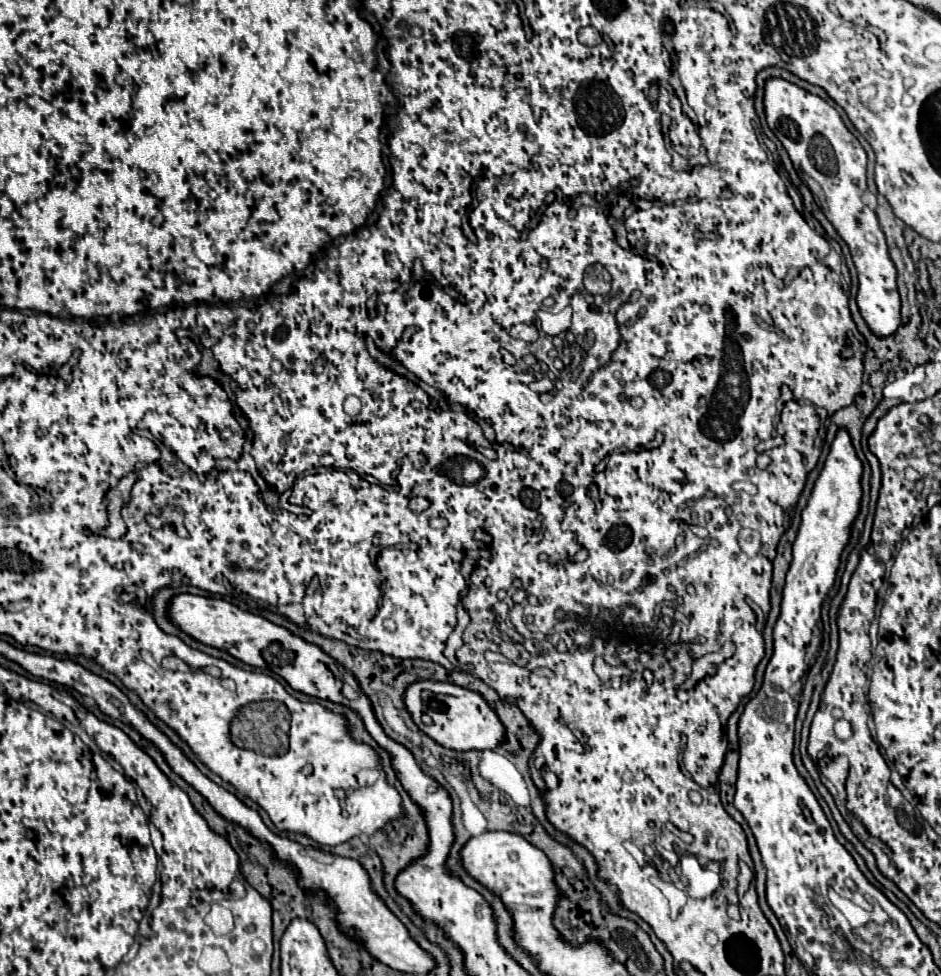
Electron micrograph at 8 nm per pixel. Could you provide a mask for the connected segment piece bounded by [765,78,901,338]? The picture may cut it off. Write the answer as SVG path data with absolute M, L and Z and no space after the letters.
M781 78L767 80L765 114L769 128L781 140L795 168L817 180L825 192L827 198L825 216L833 224L837 234L847 242L857 268L859 276L857 306L863 320L877 338L893 336L901 326L897 270L889 256L885 234L877 222L875 212L861 202L861 194L867 188L865 178L867 154L863 146L847 130L839 112L831 104Z

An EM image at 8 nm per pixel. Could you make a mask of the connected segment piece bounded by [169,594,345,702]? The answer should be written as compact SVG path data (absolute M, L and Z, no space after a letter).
M181 594L175 596L169 610L171 622L179 626L183 632L193 636L195 640L215 646L221 650L227 650L237 660L255 666L255 668L267 668L281 678L289 682L291 688L309 694L313 698L331 698L335 696L335 702L345 702L341 696L343 680L339 680L333 672L339 668L339 664L319 646L303 640L301 636L295 636L283 626L277 626L269 622L263 616L239 610L237 606L217 600L217 598L205 598L205 596L191 596Z

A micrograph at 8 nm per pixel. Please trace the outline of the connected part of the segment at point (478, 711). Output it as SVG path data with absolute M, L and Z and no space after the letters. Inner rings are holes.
M425 680L425 682L415 682L413 686L407 688L405 704L407 704L407 710L411 712L413 720L419 724L419 728L445 748L451 748L457 752L491 750L507 740L503 722L499 720L497 712L487 704L487 700L483 700L483 696L479 696L479 692L461 688L461 686L455 686L449 682ZM423 712L427 712L431 716L433 724L425 726L421 722Z

